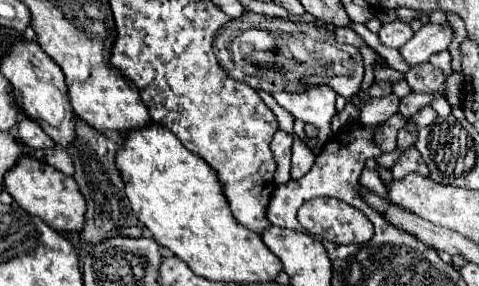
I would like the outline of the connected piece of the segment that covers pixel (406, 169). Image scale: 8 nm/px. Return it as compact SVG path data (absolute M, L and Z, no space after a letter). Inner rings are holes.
M415 145L407 147L401 153L401 157L391 167L391 175L393 175L393 179L403 179L407 173L413 173L413 171L423 177L429 177L429 169L425 167L425 161L421 159L421 153L415 149Z

